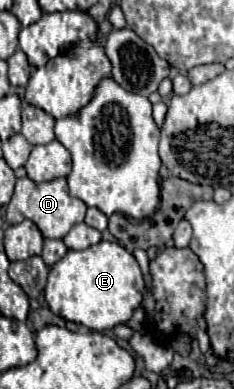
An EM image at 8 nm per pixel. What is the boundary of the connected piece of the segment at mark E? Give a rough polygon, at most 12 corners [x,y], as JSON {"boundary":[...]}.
{"boundary":[[112,241],[68,251],[44,289],[54,315],[94,331],[126,323],[146,285]]}

